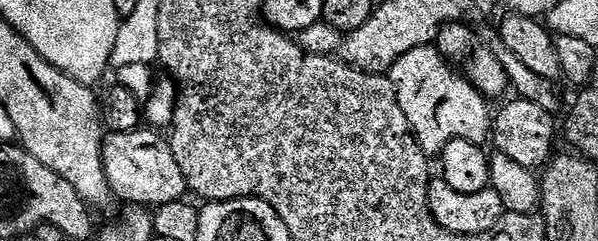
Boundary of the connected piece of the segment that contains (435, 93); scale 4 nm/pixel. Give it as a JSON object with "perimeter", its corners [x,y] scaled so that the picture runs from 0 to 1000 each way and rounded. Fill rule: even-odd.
{"perimeter":[[[724,191],[696,199],[667,241],[647,303],[657,336],[657,365],[664,378],[664,419],[681,490],[681,506],[691,544],[691,568],[701,589],[701,606],[711,627],[712,651],[736,651],[737,627],[756,581],[779,581],[789,598],[799,593],[806,573],[816,568],[821,548],[821,461],[818,465],[814,415],[783,340],[778,315],[766,307],[754,266],[731,216]]]}

